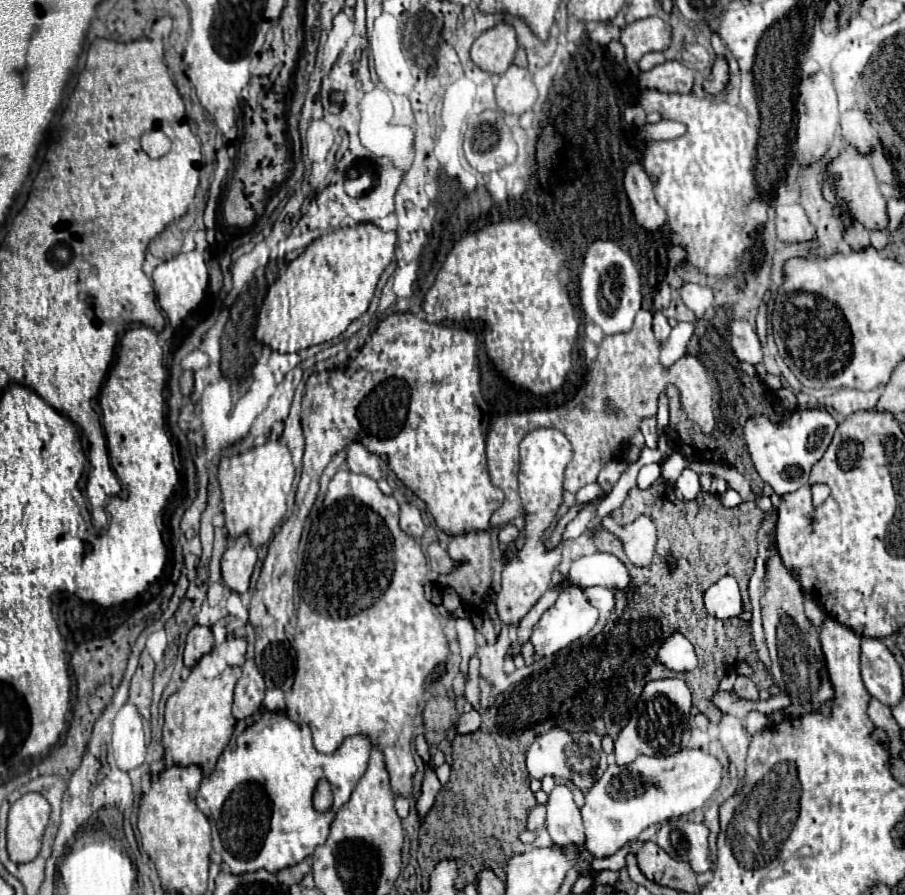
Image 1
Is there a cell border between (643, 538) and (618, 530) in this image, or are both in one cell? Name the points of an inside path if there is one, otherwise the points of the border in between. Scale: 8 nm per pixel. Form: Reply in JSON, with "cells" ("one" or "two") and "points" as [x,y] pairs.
{"cells":"one","points":[[630,533]]}

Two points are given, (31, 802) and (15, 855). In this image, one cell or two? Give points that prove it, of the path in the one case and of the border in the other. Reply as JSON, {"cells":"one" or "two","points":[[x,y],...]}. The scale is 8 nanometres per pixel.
{"cells":"one","points":[[37,833]]}

